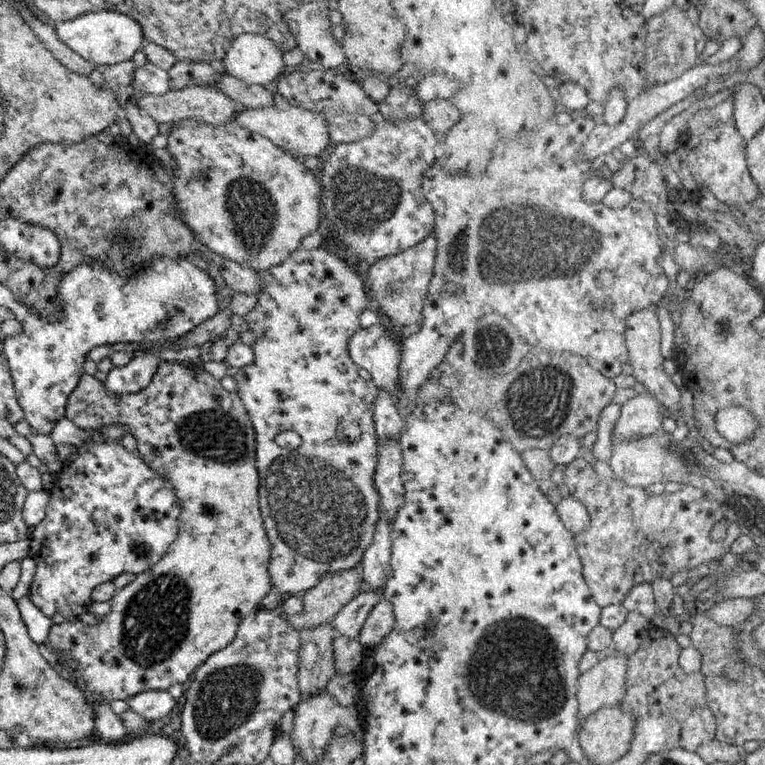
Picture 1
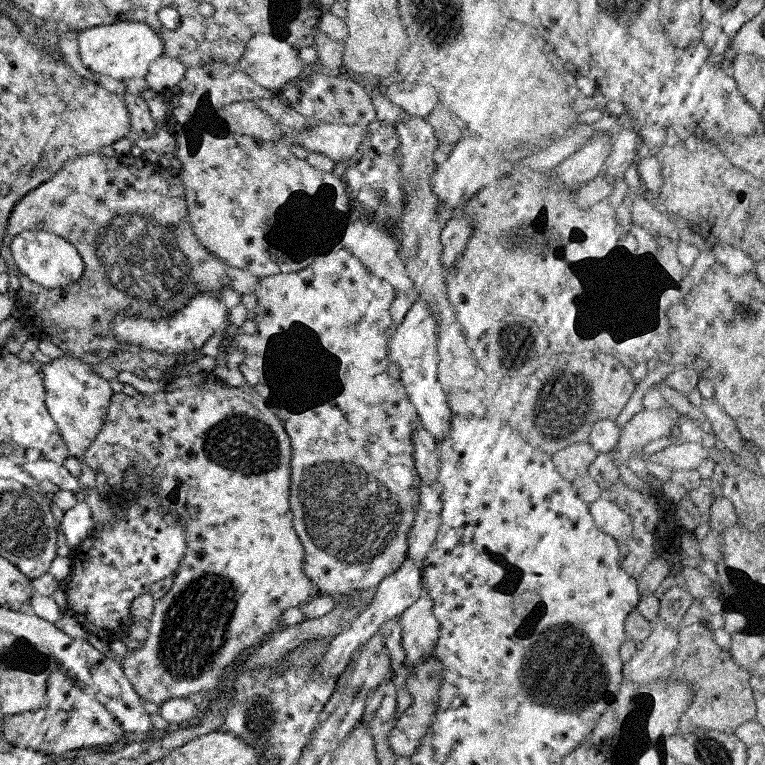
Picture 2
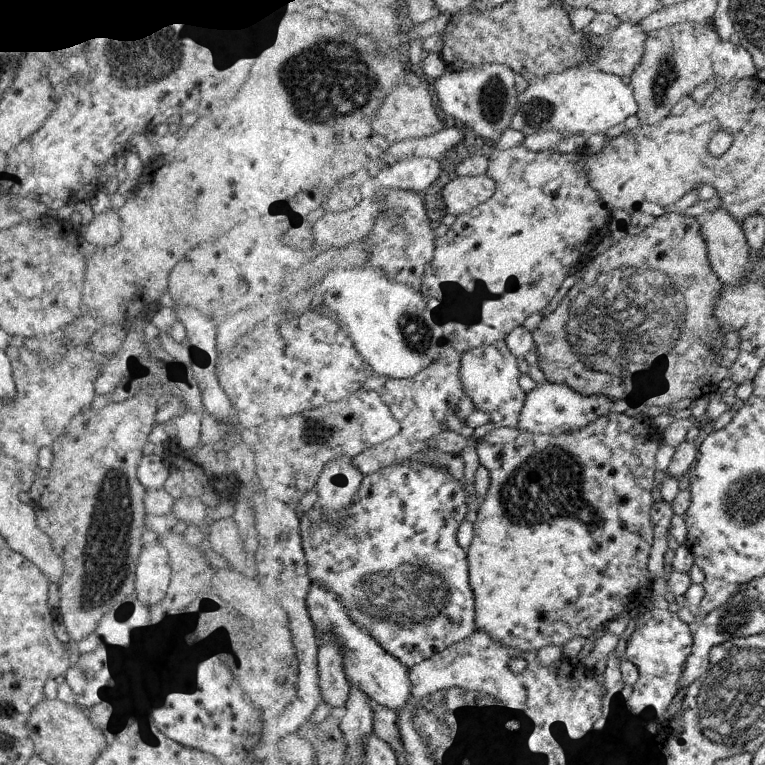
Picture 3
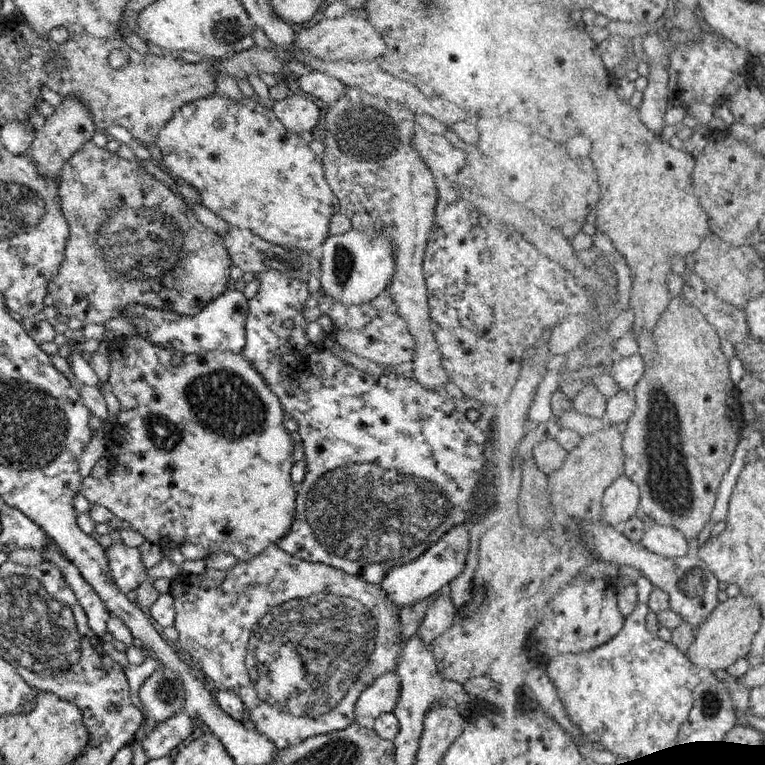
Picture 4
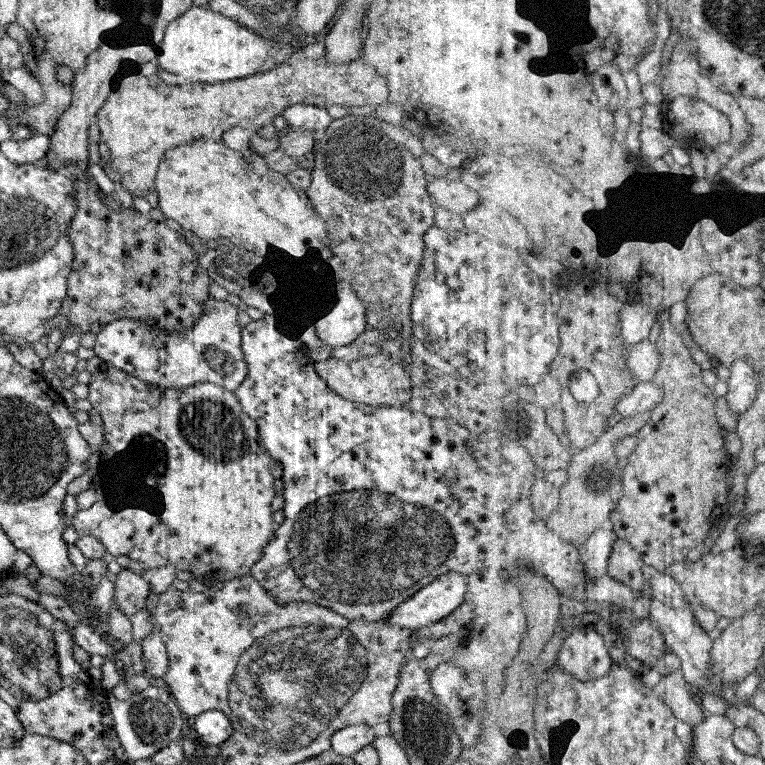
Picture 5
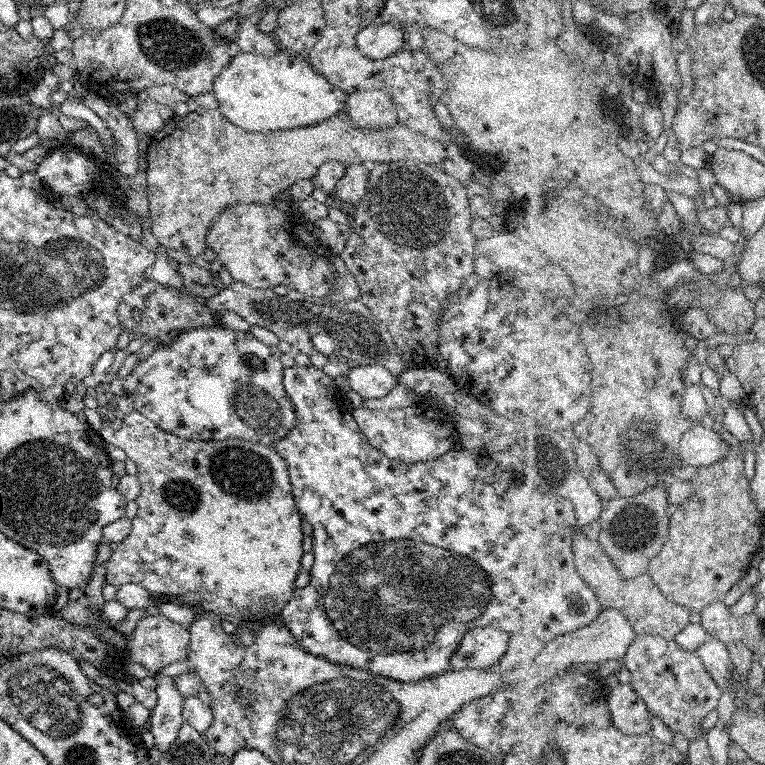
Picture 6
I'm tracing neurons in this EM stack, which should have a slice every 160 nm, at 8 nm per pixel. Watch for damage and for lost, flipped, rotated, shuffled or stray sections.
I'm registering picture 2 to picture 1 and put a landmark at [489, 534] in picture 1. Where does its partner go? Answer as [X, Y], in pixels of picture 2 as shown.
[523, 529]

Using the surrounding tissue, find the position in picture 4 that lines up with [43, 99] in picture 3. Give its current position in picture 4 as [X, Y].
[718, 3]

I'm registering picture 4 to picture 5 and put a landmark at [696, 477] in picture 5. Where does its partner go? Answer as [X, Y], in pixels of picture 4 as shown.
[705, 437]

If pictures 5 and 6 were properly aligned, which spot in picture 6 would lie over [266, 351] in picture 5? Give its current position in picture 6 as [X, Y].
[305, 396]

